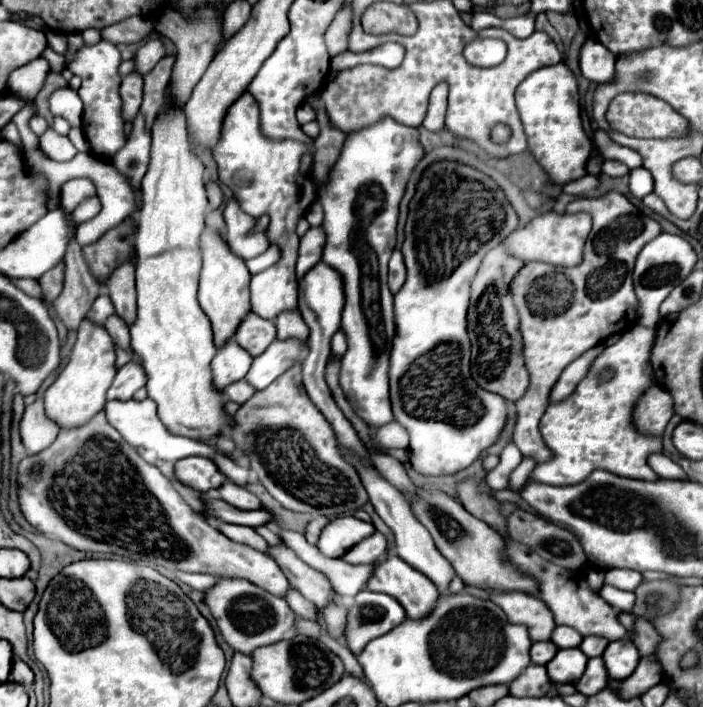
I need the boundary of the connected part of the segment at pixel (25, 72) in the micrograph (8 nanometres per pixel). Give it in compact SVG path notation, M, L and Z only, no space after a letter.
M39 57L30 63L14 70L8 79L8 87L25 100L34 100L42 89L50 65L46 59Z

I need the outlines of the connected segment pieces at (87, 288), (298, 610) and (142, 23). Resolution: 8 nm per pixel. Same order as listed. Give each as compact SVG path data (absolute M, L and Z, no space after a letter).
M76 231L68 241L64 255L66 261L66 285L60 297L54 301L54 307L68 329L76 329L84 319L84 313L92 307L92 301L104 293L102 283L90 273L90 267L84 259L82 245L76 241Z
M288 589L286 591L286 595L284 595L284 599L286 599L286 603L290 605L290 609L298 615L298 617L302 617L302 619L316 619L316 605L312 605L308 599L304 599L296 589Z
M128 17L120 23L114 23L102 29L102 37L112 41L114 45L120 43L140 43L154 31L154 25L146 17Z

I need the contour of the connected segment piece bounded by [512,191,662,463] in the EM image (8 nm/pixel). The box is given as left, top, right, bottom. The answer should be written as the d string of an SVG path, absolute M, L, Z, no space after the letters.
M608 191L600 197L578 197L566 207L566 213L580 211L592 217L592 231L584 247L582 263L576 267L526 263L522 273L512 281L512 295L524 337L524 357L530 371L528 393L516 403L518 421L514 427L514 443L524 457L534 457L538 463L548 461L552 455L544 449L538 429L540 417L550 403L552 385L576 357L638 323L638 299L632 281L634 261L642 247L662 233L658 221L646 217L618 191Z

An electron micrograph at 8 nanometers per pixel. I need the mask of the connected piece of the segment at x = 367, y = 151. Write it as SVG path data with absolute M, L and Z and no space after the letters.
M386 117L346 137L340 161L332 169L332 181L318 195L324 207L322 227L326 231L322 261L342 273L346 291L342 329L348 335L348 351L342 357L340 385L354 411L374 427L394 419L388 395L388 367L396 327L386 277L388 259L396 245L398 203L412 167L422 155L424 149L418 141L418 131Z

